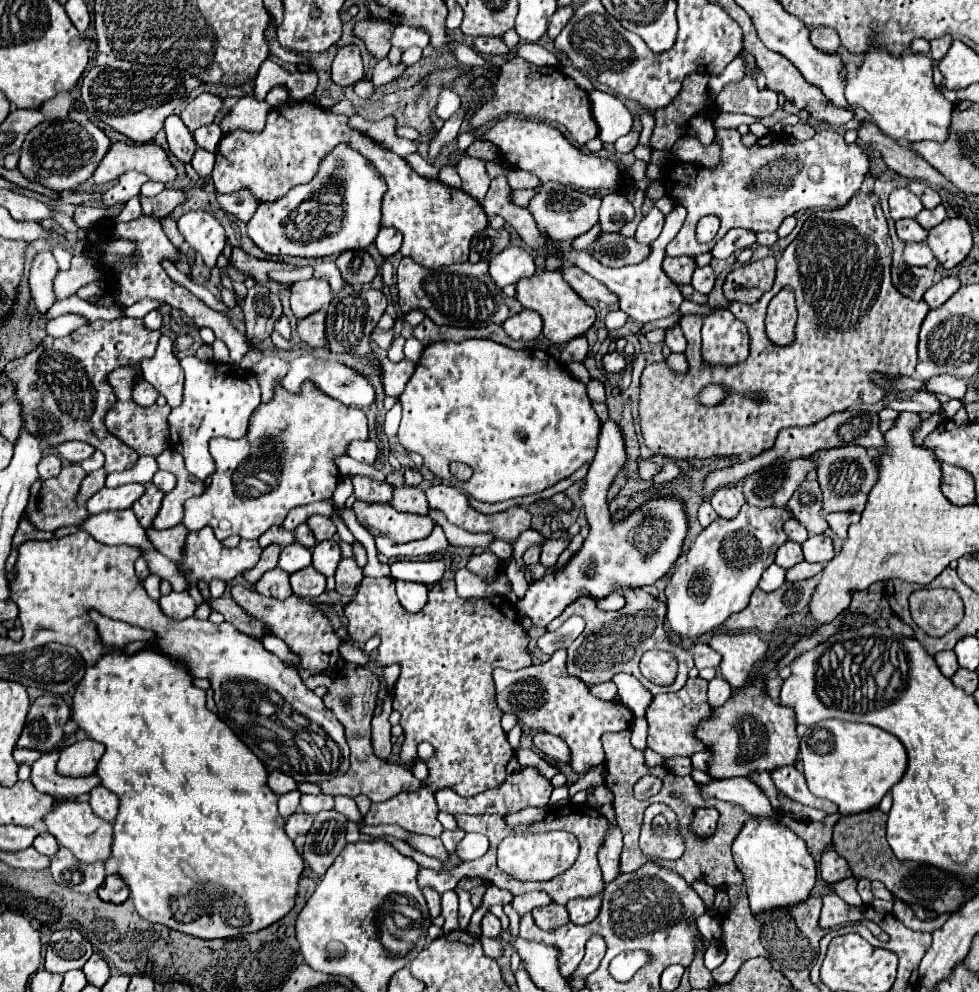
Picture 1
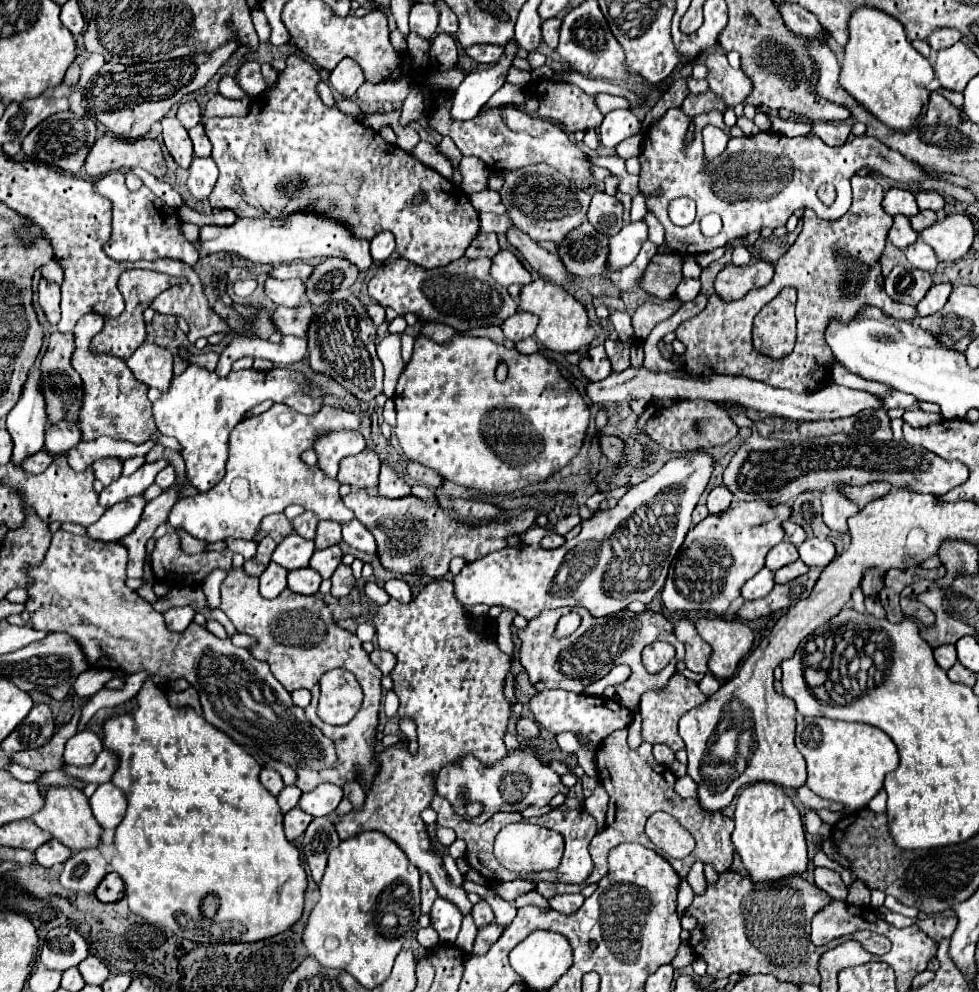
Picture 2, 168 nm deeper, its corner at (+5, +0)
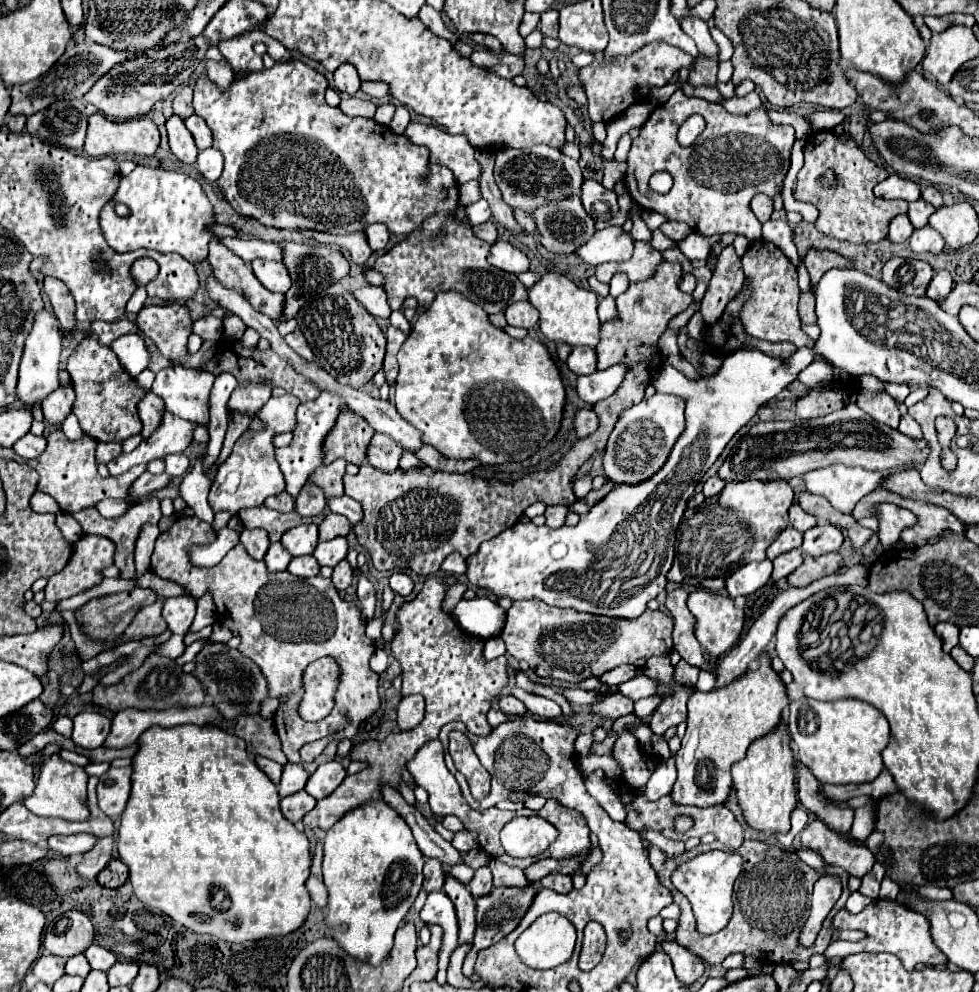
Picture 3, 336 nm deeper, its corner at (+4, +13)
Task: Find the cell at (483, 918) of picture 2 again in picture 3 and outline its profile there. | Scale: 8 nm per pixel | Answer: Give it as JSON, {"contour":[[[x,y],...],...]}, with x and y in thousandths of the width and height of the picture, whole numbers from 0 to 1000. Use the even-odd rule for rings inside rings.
{"contour":[[[490,873],[486,879],[484,879],[484,885],[480,887],[478,891],[478,897],[484,905],[488,903],[494,903],[503,897],[503,879],[498,873]]]}

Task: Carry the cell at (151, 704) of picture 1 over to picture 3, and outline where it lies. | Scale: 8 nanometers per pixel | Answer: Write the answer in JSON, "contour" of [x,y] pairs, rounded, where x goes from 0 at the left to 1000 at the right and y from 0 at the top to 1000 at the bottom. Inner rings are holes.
{"contour":[[[186,730],[178,734],[163,734],[155,732],[143,742],[143,756],[137,762],[135,768],[137,780],[135,780],[135,800],[133,806],[125,819],[123,837],[121,837],[121,861],[123,867],[131,873],[131,889],[137,895],[139,905],[147,909],[151,915],[159,915],[168,921],[172,921],[178,929],[190,933],[196,940],[202,942],[217,942],[229,950],[241,952],[241,950],[253,950],[253,948],[266,948],[266,946],[282,946],[292,944],[304,938],[317,919],[317,901],[313,897],[313,887],[317,883],[317,851],[311,841],[306,841],[298,829],[294,829],[286,819],[286,802],[284,794],[272,784],[272,780],[261,772],[259,762],[251,758],[251,748],[247,744],[235,742],[225,734],[219,732],[198,732],[198,730]]]}

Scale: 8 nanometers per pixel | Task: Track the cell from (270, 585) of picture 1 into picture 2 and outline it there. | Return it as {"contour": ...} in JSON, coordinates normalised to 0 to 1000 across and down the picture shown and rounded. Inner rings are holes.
{"contour":[[[275,568],[275,572],[267,578],[265,582],[265,596],[271,604],[281,604],[291,592],[293,592],[293,576],[283,570],[283,568]]]}

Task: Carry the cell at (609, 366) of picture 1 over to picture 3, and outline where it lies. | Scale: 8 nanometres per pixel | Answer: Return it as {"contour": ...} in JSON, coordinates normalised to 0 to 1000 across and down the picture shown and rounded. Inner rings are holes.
{"contour":[[[584,351],[578,367],[586,377],[601,379],[601,377],[609,375],[609,355],[599,353],[599,351]]]}

